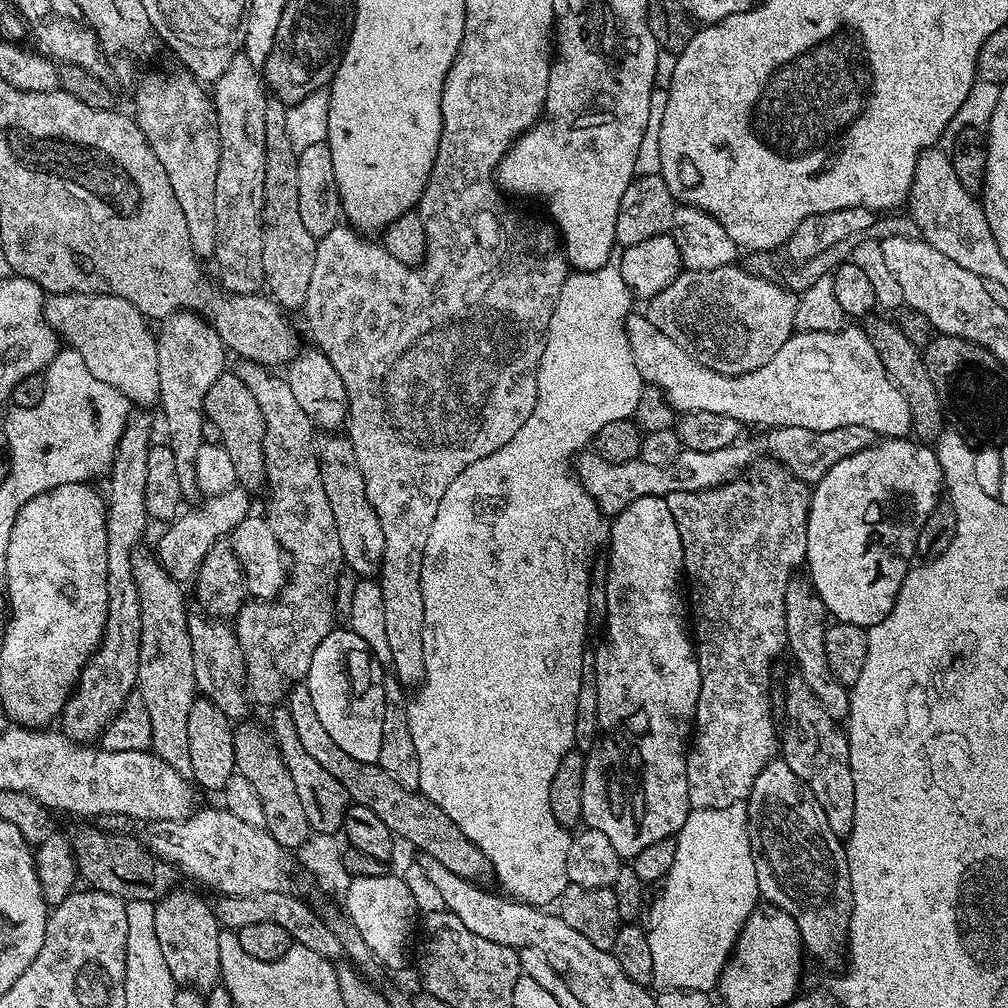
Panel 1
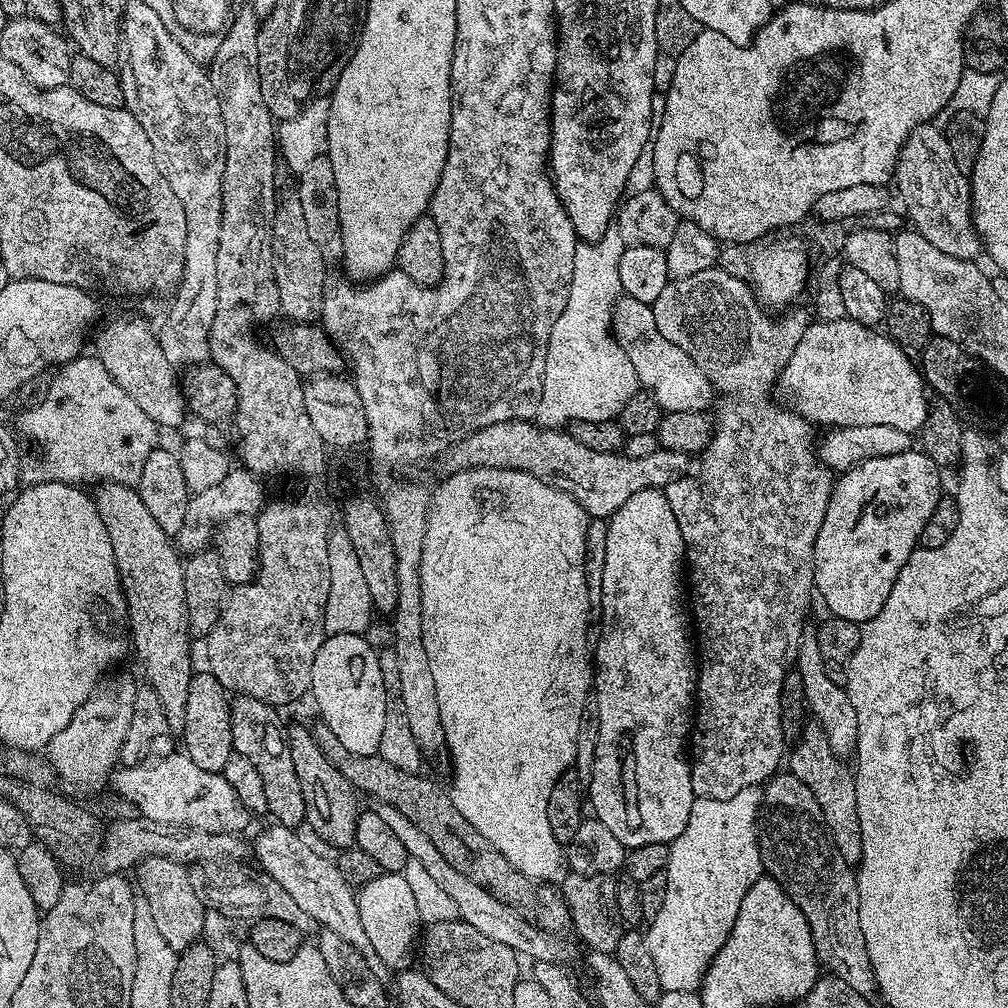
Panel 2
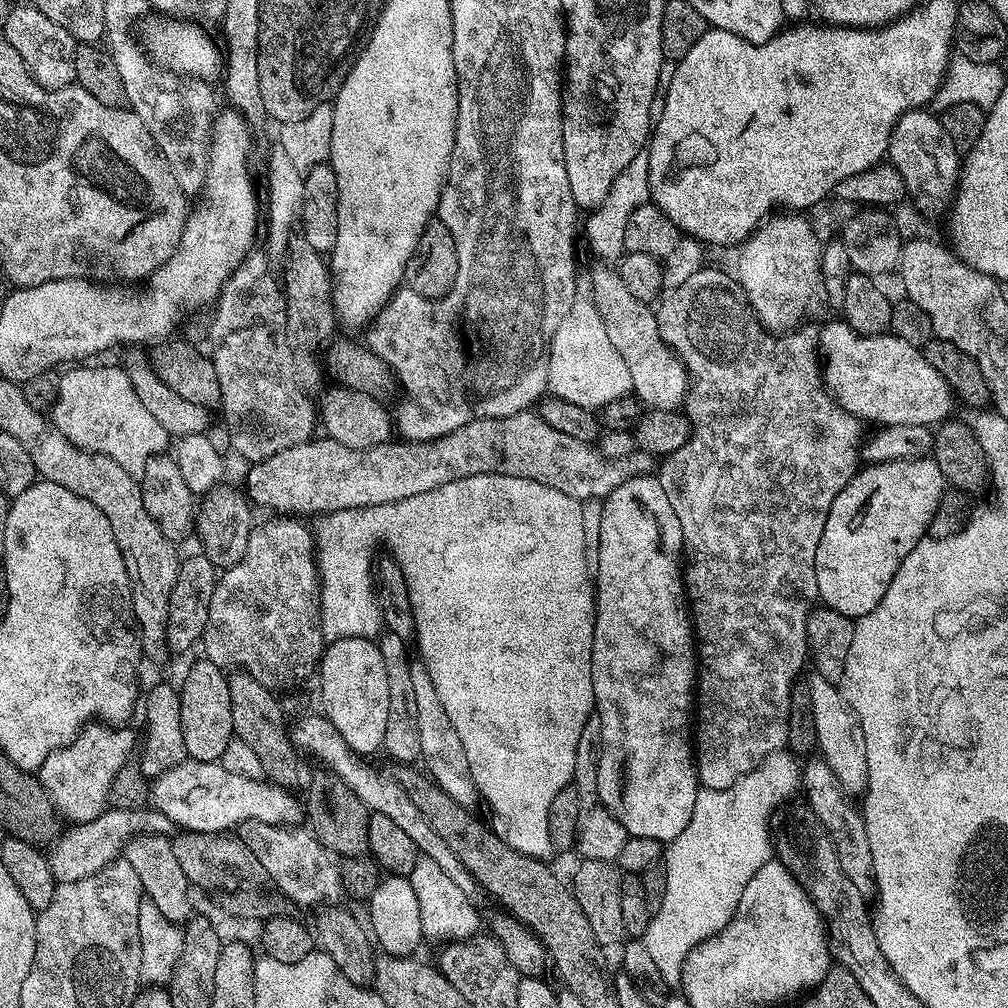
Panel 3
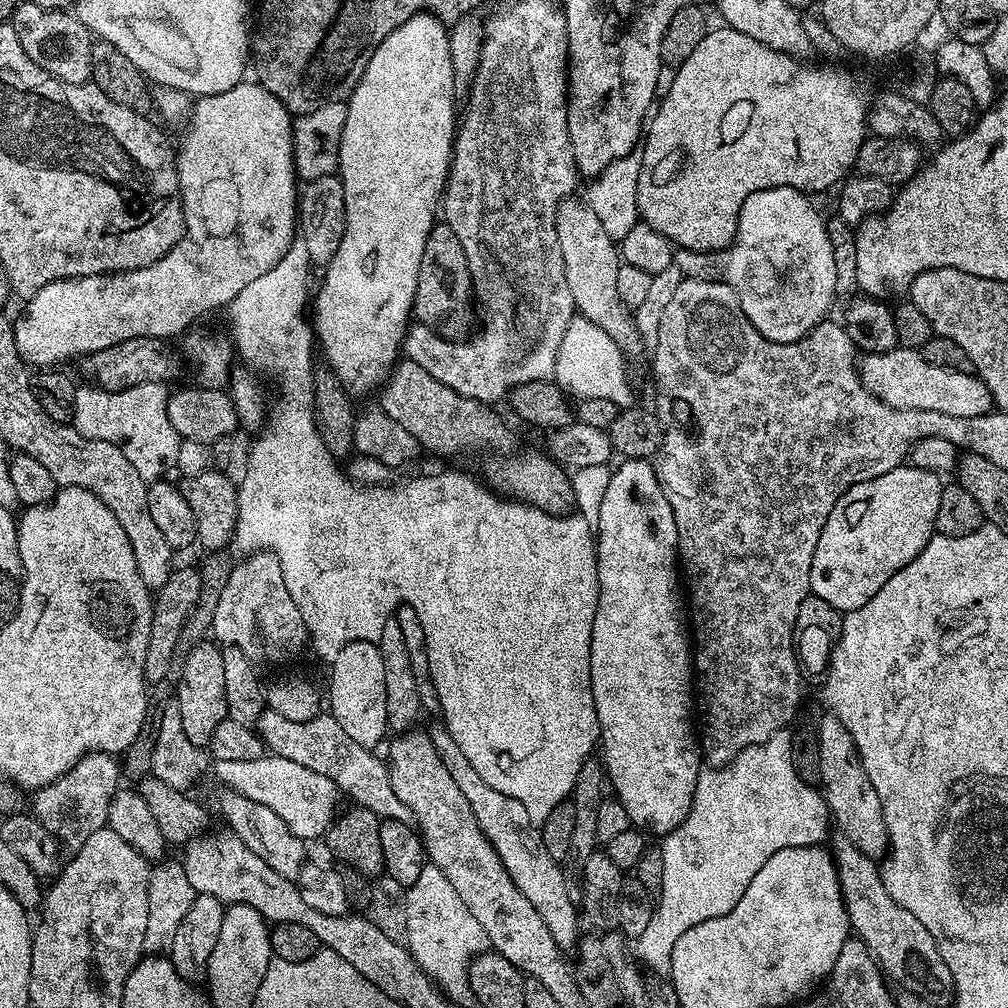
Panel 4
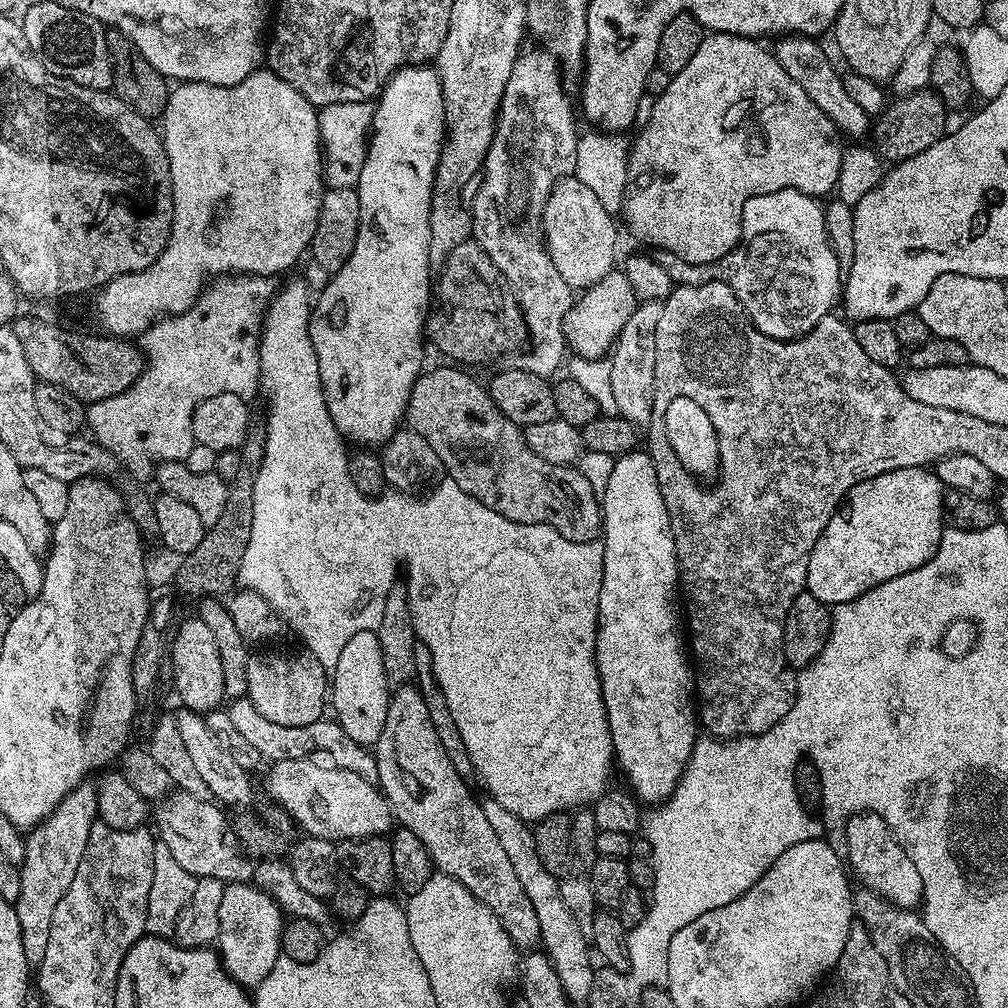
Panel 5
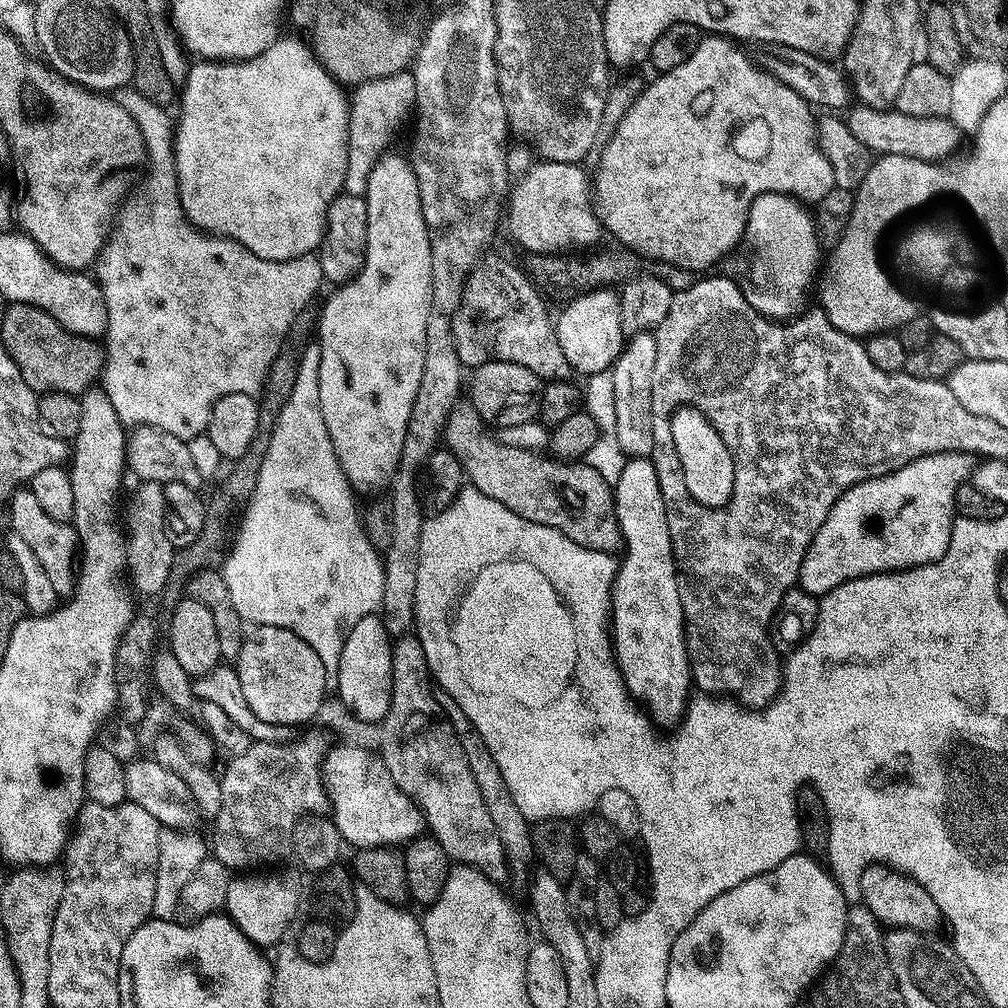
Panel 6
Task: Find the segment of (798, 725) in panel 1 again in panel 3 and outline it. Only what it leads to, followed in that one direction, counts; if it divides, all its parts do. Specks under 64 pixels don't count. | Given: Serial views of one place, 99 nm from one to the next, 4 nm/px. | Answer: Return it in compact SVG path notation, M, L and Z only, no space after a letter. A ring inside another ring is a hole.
M813 758L803 762L800 769L800 787L802 796L805 796L806 807L820 820L820 825L828 832L830 842L834 846L834 854L838 854L838 866L850 882L858 888L865 898L871 897L876 890L876 877L872 875L872 859L870 858L870 838L866 838L866 826L864 817L851 805L849 797L844 795L840 787L836 785L834 772L826 762L819 758Z

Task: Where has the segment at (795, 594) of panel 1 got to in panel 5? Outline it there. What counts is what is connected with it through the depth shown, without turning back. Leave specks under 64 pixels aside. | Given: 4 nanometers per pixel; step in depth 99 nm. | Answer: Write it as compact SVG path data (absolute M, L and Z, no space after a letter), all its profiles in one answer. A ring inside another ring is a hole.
M858 812L844 823L844 848L846 864L851 875L861 880L869 892L877 892L899 908L919 909L922 904L924 885L920 882L918 866L908 857L904 845L896 839L890 826L878 814ZM848 851L848 856L847 852ZM856 875L856 876L855 876Z

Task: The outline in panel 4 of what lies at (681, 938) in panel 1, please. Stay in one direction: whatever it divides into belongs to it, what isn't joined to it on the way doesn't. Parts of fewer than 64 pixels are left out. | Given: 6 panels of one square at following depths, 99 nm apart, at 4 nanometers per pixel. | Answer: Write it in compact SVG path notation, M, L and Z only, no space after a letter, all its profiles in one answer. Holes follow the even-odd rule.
M787 729L774 733L764 743L755 744L747 747L735 756L729 764L725 764L721 768L706 768L699 774L699 780L695 786L694 802L691 803L690 813L681 822L679 828L663 837L662 844L664 849L660 852L660 896L658 892L658 903L655 905L653 918L650 919L650 926L643 931L642 936L634 940L634 952L642 961L645 969L651 970L655 975L670 977L670 958L674 950L674 942L678 942L678 938L682 934L686 934L686 930L690 930L690 926L698 926L698 922L706 922L710 918L718 918L722 914L726 914L730 910L734 910L734 906L738 906L738 898L742 898L742 894L746 894L746 887L750 886L751 879L754 878L758 871L770 860L770 858L778 852L778 850L788 848L815 847L825 843L828 834L828 826L831 827L831 812L828 804L825 802L823 795L817 789L810 789L809 786L797 776L792 766L792 742Z

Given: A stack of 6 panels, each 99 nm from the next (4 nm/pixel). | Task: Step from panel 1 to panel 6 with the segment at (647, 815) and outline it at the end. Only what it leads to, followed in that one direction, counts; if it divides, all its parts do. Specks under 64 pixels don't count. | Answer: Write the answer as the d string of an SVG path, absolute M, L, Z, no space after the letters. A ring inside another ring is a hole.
M633 456L628 458L622 469L622 474L614 483L614 495L616 498L616 521L620 527L620 538L622 541L622 553L624 560L619 561L616 569L616 577L612 583L612 610L610 613L610 635L612 637L612 653L616 656L616 665L620 671L620 678L624 681L624 688L628 691L633 701L645 704L647 715L651 723L679 725L684 719L684 714L688 710L690 703L690 693L694 688L692 678L692 664L688 660L688 647L684 641L684 615L682 614L682 602L678 598L678 582L676 581L676 559L672 553L672 543L670 542L670 526L666 526L666 506L662 502L662 490L658 486L658 474L654 470L651 459L647 456Z

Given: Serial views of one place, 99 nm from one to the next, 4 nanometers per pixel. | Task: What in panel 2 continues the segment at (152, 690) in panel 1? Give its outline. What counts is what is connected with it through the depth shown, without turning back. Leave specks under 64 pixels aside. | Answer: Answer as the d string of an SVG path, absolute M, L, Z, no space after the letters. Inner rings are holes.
M104 482L94 492L96 509L106 522L110 546L120 571L120 587L128 597L130 644L144 671L147 687L158 694L162 710L173 734L184 731L186 694L190 694L190 678L194 675L192 652L188 649L190 629L184 589L184 560L175 543L154 522L146 502L130 484Z

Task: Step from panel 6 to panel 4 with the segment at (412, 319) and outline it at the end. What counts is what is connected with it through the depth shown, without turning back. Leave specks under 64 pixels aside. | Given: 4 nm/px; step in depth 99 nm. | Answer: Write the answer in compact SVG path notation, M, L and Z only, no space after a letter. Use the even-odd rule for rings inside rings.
M422 12L419 16L410 18L402 26L398 26L398 30L394 30L376 47L362 78L356 83L356 89L346 101L348 113L346 122L342 126L338 165L338 175L346 198L344 207L346 230L342 234L342 246L338 246L338 254L334 254L332 261L323 269L324 281L321 282L320 289L317 292L315 289L314 309L310 314L310 322L314 327L319 347L320 344L324 347L324 356L328 359L327 367L341 380L353 397L360 396L363 392L373 391L372 393L375 393L387 380L402 356L404 335L408 332L410 321L414 316L412 307L418 290L418 266L422 266L422 250L426 250L426 238L437 223L438 205L444 195L444 186L448 182L448 167L452 165L452 145L456 142L458 129L458 108L456 112L456 104L452 101L456 96L456 83L458 83L458 77L452 69L452 42L449 29L441 24L437 16L432 15L431 12Z

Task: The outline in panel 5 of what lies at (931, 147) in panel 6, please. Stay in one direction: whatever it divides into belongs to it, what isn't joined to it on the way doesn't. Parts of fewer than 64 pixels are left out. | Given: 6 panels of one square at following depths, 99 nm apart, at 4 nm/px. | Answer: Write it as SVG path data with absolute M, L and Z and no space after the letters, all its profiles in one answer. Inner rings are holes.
M784 34L775 41L774 55L782 70L786 70L786 74L790 74L790 78L794 78L794 82L798 82L798 86L802 86L806 94L810 94L810 102L814 102L814 106L818 106L818 110L822 110L822 114L826 114L826 118L834 122L837 130L845 137L867 137L870 132L870 117L862 110L862 106L858 106L858 102L854 102L854 98L850 98L844 85L844 76L832 69L827 54L820 49L820 43L819 39L811 36Z

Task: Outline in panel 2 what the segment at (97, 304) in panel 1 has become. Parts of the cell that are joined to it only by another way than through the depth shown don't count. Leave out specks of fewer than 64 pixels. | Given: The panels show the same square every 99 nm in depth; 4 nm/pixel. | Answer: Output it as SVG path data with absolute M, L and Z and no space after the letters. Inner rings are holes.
M120 316L109 324L99 325L100 333L96 336L94 355L102 366L138 402L138 410L146 414L161 429L176 428L186 417L186 401L175 380L175 373L169 365L162 362L160 355L160 337L148 329L144 320L135 320L132 316Z

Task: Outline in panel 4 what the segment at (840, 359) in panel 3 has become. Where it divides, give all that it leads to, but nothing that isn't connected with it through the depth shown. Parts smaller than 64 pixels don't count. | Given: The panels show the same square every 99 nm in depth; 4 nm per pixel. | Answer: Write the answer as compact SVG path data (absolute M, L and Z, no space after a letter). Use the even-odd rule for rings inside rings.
M892 348L888 352L870 352L858 360L860 380L879 400L895 408L938 410L938 414L954 414L954 418L974 418L993 407L992 395L979 376L942 366L930 366L915 348Z

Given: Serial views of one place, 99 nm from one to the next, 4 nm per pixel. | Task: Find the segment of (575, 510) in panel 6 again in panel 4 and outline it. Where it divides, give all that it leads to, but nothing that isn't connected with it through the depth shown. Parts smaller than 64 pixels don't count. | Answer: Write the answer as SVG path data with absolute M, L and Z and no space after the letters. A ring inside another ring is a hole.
M407 358L401 359L392 373L388 375L379 389L379 411L385 412L398 426L402 426L419 442L425 453L437 452L440 456L477 456L480 459L479 475L486 481L487 487L508 498L521 500L523 504L533 504L552 516L562 516L573 511L575 494L572 492L572 481L569 473L564 471L549 455L542 456L536 452L512 452L516 440L512 432L500 421L495 407L466 398L455 392L450 386L438 382L418 362Z

